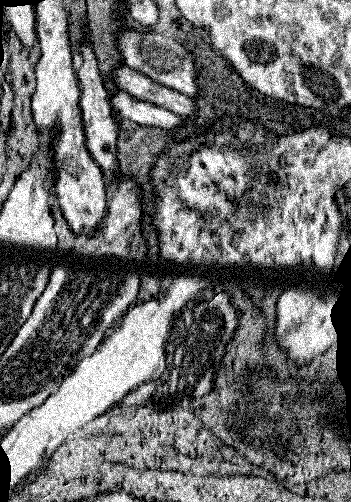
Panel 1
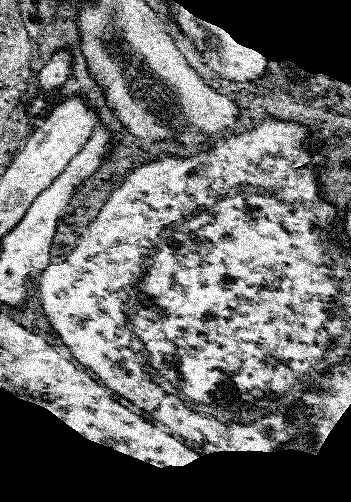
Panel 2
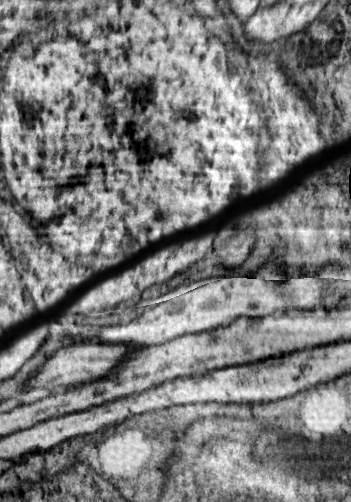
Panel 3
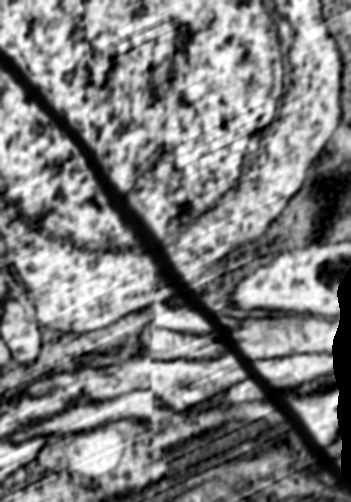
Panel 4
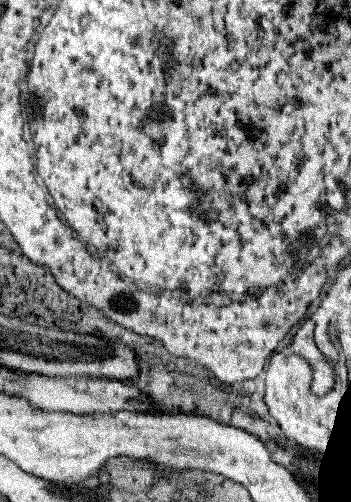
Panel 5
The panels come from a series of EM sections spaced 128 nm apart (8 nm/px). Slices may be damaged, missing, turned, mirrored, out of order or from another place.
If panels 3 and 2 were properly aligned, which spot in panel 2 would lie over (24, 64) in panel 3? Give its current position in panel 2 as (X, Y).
(267, 417)

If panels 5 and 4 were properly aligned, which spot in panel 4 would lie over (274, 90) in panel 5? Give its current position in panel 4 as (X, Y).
(43, 71)

